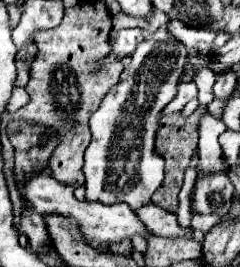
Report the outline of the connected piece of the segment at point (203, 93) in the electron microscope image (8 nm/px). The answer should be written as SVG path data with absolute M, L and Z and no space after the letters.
M197 66L197 76L195 76L195 86L197 86L197 100L199 104L209 104L213 96L213 82L215 74L207 66Z

